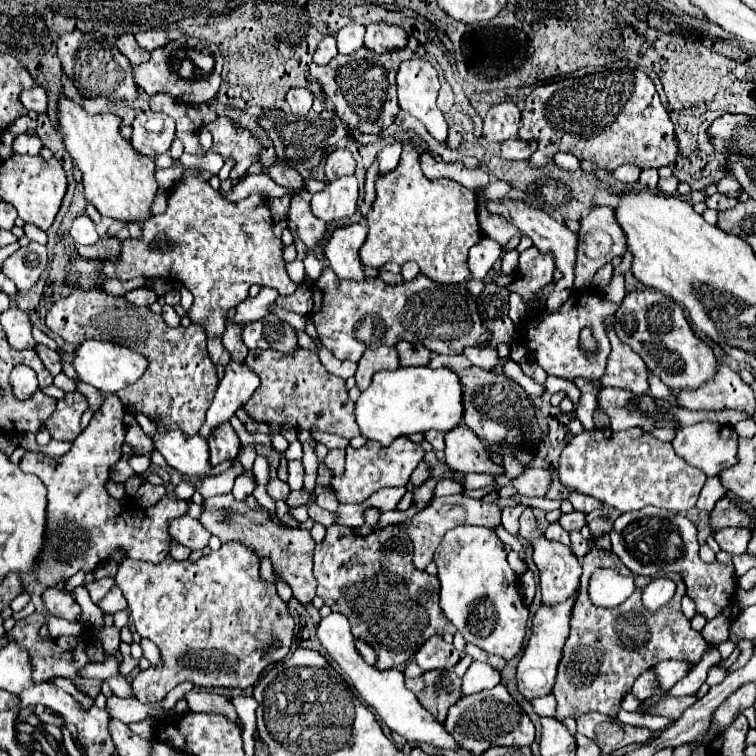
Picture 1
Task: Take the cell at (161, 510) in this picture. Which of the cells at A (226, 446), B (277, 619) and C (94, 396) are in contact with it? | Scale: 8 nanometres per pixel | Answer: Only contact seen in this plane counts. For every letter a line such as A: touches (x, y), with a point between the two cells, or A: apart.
A: apart
B: touches (147, 561)
C: touches (100, 405)

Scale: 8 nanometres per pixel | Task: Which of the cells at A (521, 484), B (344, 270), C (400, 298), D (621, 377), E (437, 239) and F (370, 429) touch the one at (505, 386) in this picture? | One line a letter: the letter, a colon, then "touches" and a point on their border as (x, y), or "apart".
A: touches (517, 476)
B: apart
C: touches (447, 354)
D: apart
E: apart
F: touches (459, 383)

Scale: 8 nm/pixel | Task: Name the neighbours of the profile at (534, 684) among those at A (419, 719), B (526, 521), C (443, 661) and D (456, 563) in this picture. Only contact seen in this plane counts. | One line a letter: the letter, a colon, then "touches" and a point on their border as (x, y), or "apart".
A: apart
B: touches (558, 602)
C: apart
D: touches (525, 639)

